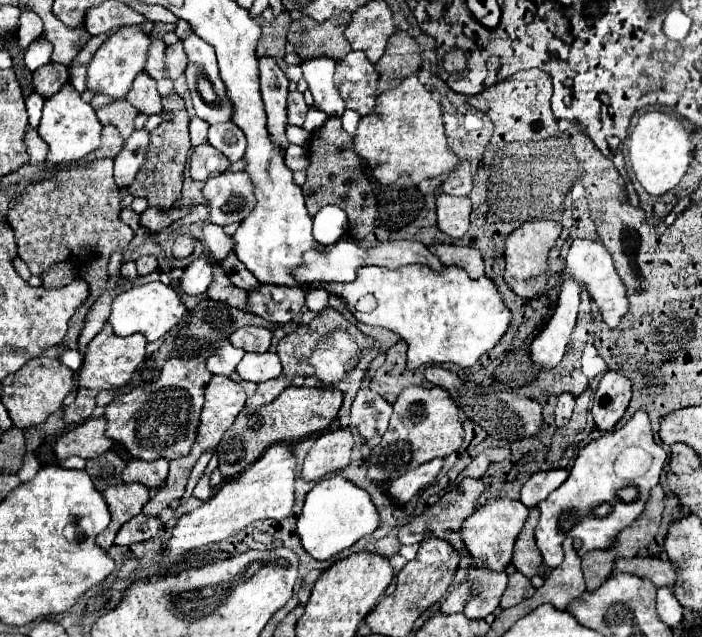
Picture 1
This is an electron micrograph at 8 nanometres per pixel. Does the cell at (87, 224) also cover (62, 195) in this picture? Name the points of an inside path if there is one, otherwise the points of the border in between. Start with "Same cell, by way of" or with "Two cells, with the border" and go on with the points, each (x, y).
Same cell, by way of (74, 210)

